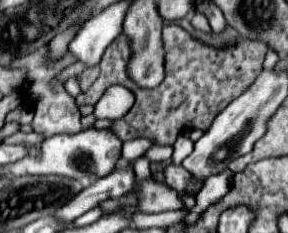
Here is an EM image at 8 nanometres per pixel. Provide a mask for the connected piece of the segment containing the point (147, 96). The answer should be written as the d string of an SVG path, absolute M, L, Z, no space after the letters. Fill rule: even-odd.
M169 24L163 28L163 48L165 48L165 80L153 90L139 88L123 70L127 68L133 54L131 40L125 34L119 34L101 58L99 78L91 84L91 88L85 94L81 92L77 96L77 104L83 104L83 100L97 100L101 98L101 90L107 90L113 84L121 84L135 94L135 104L129 110L129 114L115 120L109 130L123 142L135 138L149 138L155 144L171 146L175 144L179 132L193 128L207 130L213 118L229 102L241 96L247 90L247 86L251 86L251 82L263 70L265 52L269 46L261 40L239 38L237 44L233 46L215 48L195 40L181 26ZM151 102L159 102L159 106L151 106Z

